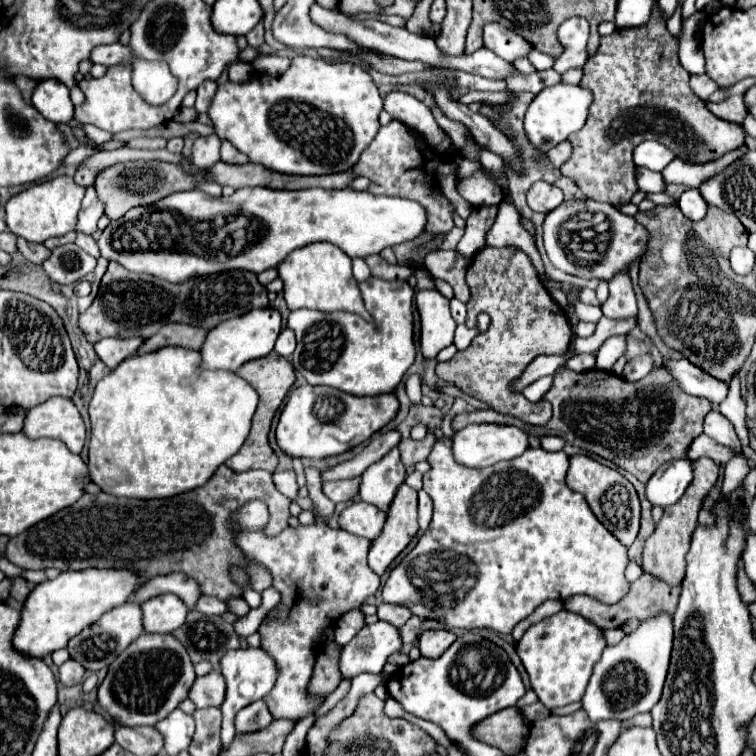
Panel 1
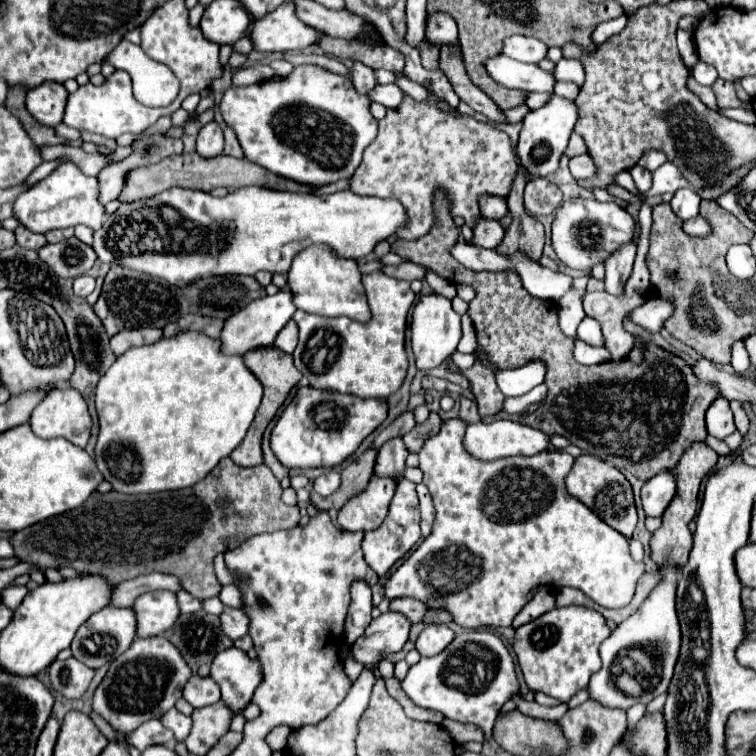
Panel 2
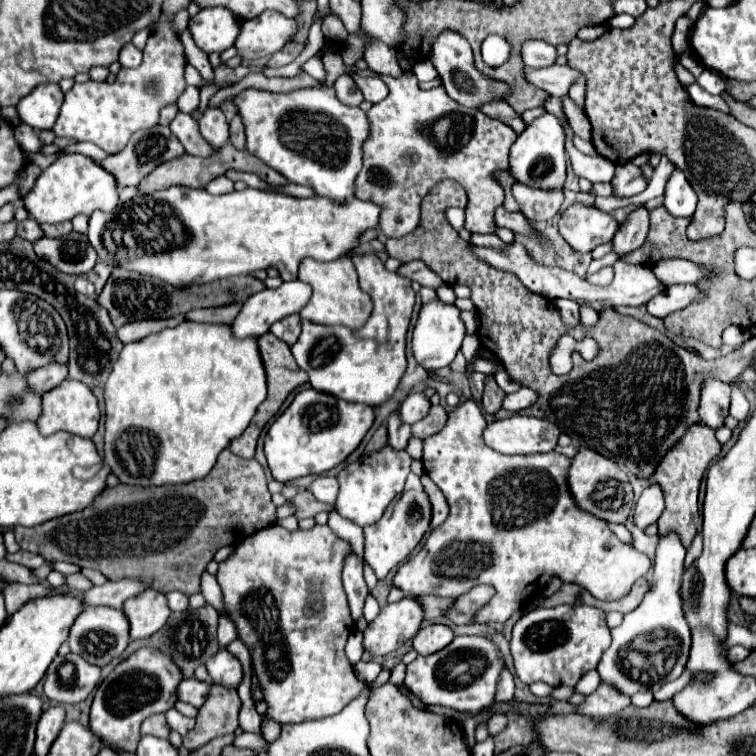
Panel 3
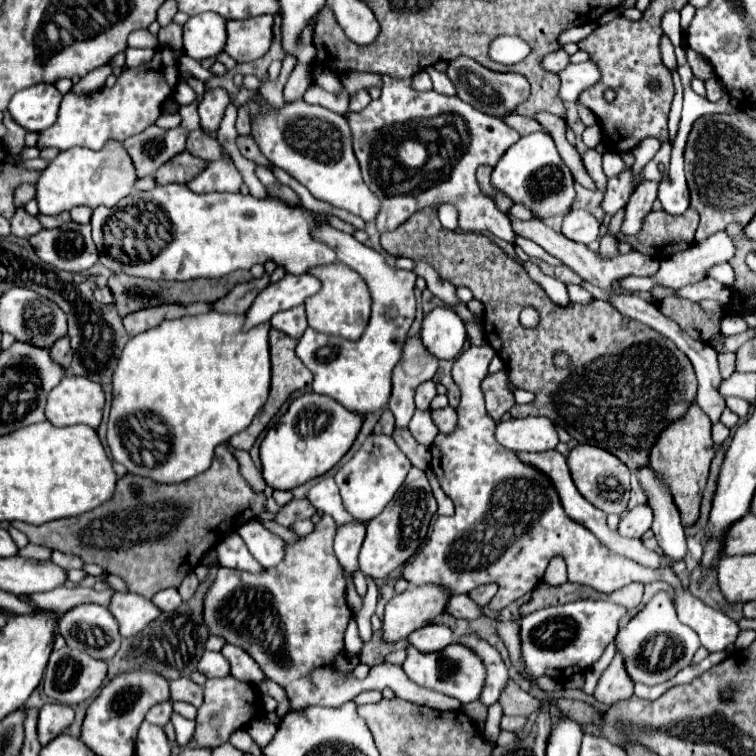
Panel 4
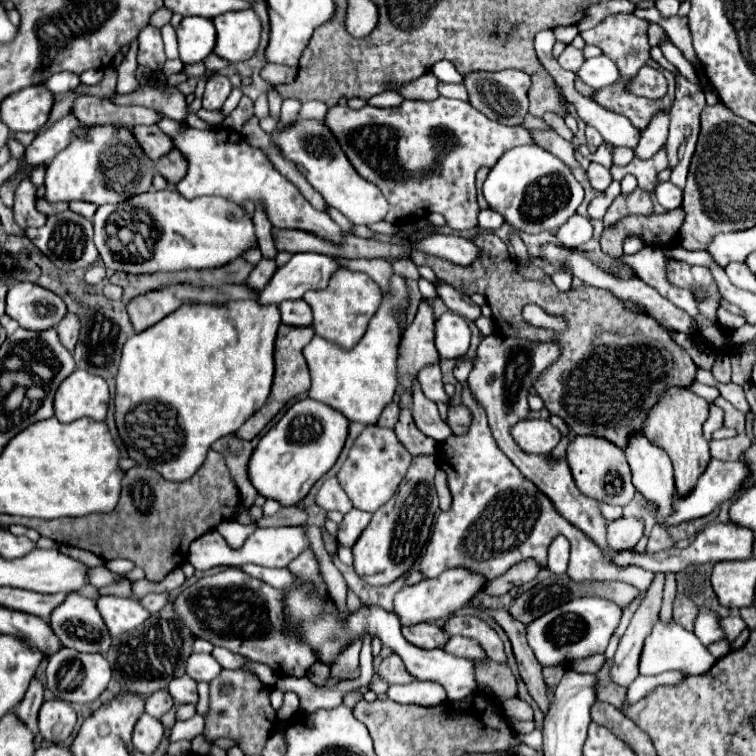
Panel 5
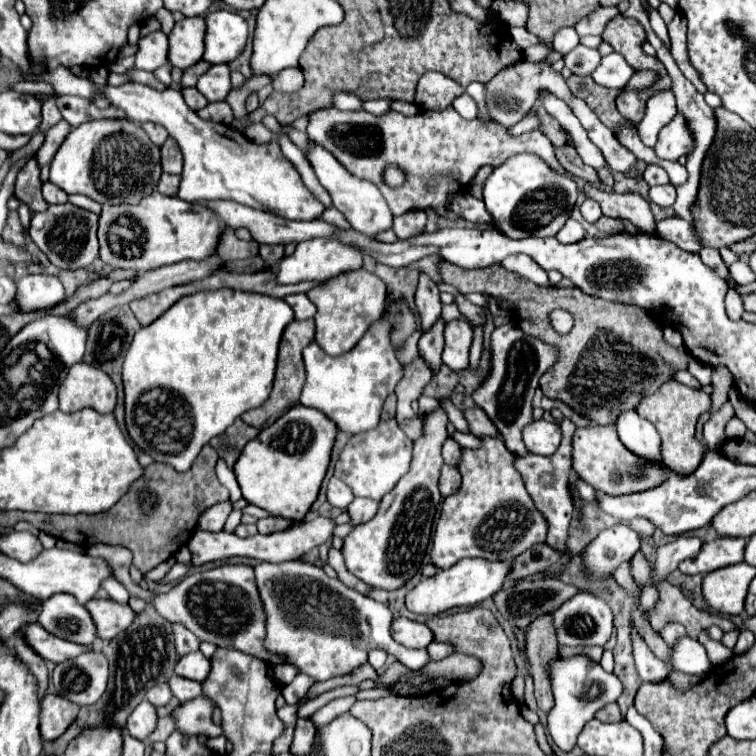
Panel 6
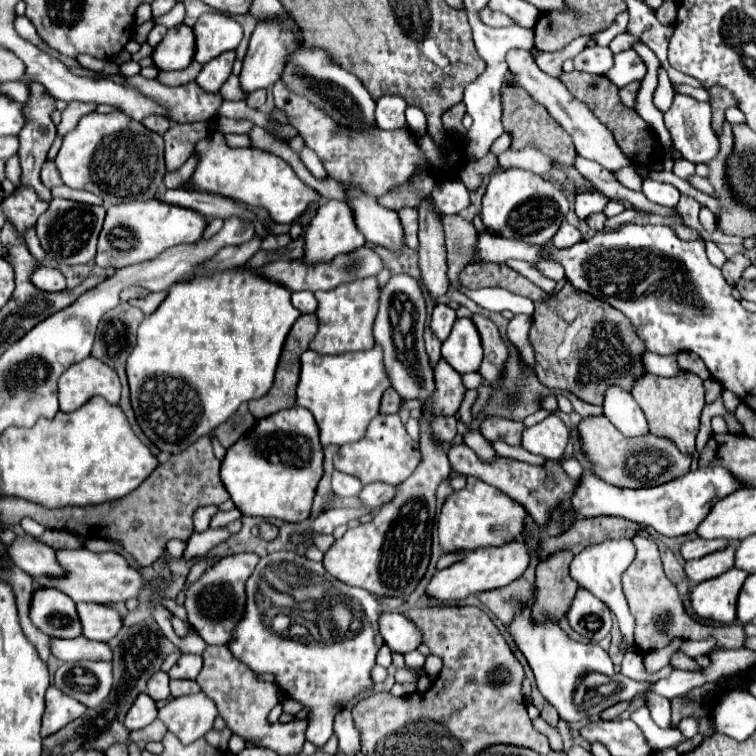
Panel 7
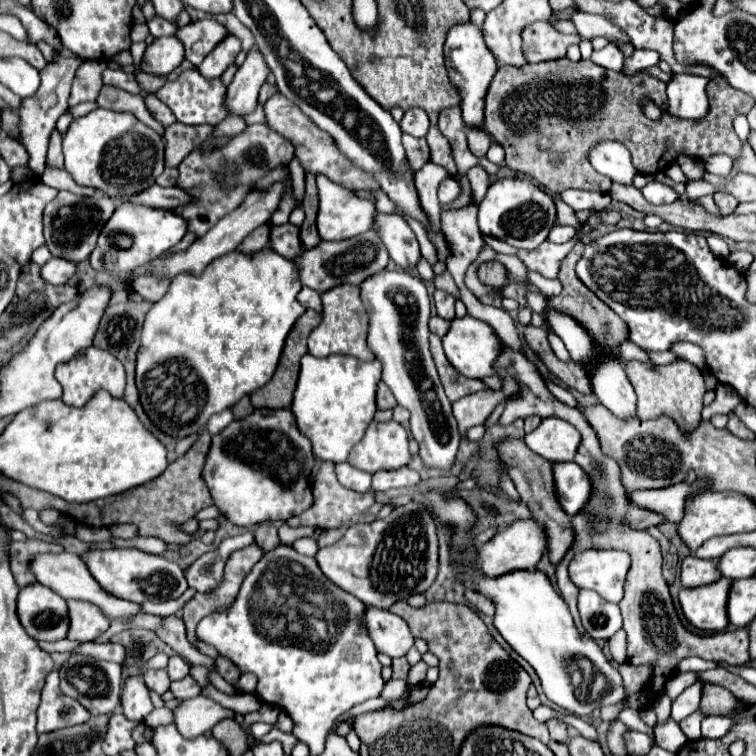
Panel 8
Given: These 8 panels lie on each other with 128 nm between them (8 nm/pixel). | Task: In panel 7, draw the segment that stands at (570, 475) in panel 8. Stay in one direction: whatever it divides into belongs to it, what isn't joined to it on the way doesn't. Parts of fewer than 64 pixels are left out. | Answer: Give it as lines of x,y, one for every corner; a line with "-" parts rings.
696,468
662,486
638,488
638,490
616,488
588,470
578,480
576,492
572,494
570,502
578,518
620,516
626,520
640,522
644,526
652,526
662,536
682,536
694,532
696,526
706,518
710,508
720,498
736,492
738,488
742,488
742,484
726,468

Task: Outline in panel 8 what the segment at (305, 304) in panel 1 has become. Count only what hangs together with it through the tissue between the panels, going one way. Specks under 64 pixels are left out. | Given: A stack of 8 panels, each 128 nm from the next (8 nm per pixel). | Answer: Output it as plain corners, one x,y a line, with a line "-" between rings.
340,284
332,290
322,292
322,322
308,336
308,352
316,358
326,358
332,354
358,356
358,360
374,360
374,354
366,346
366,326
368,318
364,314
364,306
360,302
360,288
352,284

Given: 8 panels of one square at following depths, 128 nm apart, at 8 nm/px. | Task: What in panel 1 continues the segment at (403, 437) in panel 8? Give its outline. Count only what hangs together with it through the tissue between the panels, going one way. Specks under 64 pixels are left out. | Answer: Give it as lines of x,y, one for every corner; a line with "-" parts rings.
352,502
348,504
342,514
338,516
338,524
342,530
364,536
368,540
374,540
386,522
386,512
380,512
378,508
372,508
372,504
364,502

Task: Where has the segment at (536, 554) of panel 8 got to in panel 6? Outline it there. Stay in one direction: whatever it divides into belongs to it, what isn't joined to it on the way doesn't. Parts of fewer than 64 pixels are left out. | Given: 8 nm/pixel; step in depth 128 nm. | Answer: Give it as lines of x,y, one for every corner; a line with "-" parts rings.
464,558
452,568
438,570
434,576
424,578
414,590
408,592
406,596
406,606
408,610
416,614
426,614
426,616
436,616
444,610
450,610
454,606
476,606
482,600
494,596
506,582
508,574
512,572
510,562
492,562
484,558

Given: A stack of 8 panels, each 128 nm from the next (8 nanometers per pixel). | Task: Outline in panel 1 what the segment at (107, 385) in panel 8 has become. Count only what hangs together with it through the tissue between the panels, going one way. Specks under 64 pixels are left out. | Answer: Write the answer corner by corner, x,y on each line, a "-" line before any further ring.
54,396
28,410
24,422
24,434
36,438
62,440
74,454
78,454
86,442
86,426
70,398

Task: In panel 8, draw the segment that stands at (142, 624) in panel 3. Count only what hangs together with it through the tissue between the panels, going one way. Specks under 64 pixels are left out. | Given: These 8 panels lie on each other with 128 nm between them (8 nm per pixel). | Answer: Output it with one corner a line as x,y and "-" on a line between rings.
66,600
68,604
68,618
70,618
70,628
68,628
68,640
82,640
82,642
92,642
98,638
102,632
108,630
110,622
108,618
94,606
78,600

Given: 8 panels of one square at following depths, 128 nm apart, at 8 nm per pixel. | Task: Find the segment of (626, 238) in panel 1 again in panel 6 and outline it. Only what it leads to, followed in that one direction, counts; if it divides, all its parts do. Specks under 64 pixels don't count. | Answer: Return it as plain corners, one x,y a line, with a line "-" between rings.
570,218
570,220
564,224
564,228
556,234
556,238
558,238
558,242
562,242
562,244
574,244
574,242
578,242
578,240
584,238
584,228

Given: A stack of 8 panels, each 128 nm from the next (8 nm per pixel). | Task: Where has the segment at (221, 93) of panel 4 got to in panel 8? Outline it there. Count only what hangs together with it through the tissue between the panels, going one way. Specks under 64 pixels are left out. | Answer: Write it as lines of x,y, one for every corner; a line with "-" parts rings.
228,34
206,58
204,62
198,66
200,74
206,78
218,78
222,76
222,72
234,62
236,54
242,50
240,40
234,34

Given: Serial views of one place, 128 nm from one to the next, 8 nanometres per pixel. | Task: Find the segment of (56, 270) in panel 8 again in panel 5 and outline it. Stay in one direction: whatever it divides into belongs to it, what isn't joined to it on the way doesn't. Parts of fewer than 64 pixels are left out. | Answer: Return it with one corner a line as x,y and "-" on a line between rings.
20,282
8,290
6,314
22,328
46,330
64,318
66,304
60,296
40,288
38,284

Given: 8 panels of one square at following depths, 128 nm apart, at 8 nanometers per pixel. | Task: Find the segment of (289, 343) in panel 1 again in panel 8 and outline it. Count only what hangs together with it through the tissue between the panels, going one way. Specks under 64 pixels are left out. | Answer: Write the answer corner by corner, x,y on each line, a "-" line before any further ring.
304,286
298,294
298,302
304,306
304,308
312,308
316,312
322,312
322,300
320,300
320,294
308,286

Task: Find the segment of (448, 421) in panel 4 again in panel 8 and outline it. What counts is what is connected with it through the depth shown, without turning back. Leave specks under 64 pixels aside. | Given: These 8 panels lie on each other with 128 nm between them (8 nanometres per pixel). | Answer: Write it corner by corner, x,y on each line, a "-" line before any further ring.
506,440
498,444
498,450
504,458
504,462
510,466
510,478
514,480
522,502
528,506
530,514
544,526
546,536
548,536
548,552
550,560
556,564
562,560
562,556
568,552
568,548
574,542
574,530
570,524
570,516
560,508
556,494
554,494
554,484
552,484
552,466
548,460
542,456
534,454
532,450
526,448
524,440

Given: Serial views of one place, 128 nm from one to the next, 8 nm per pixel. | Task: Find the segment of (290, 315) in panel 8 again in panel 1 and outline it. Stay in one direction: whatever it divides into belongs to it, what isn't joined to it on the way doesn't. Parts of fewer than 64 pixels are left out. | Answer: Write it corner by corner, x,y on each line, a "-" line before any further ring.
168,346
168,348
160,348
156,352
130,356
126,360
122,360
120,366
110,370
104,376
104,380
100,380
100,384
96,384
96,392
94,392
94,396
90,400
90,408
88,408
90,422
92,422
88,468
90,468
92,482
96,482
106,494
124,496
124,498
140,498
140,500
170,498
170,496
176,496
176,494
182,494
186,490
194,490
194,488
202,486
220,464
224,464
230,456
234,456
240,450
240,446
244,444
244,440
250,432
250,422
252,422
252,416
254,416
256,406
258,406
258,392
244,378
240,378
236,372
208,372
208,370
204,370
204,372
194,376
196,368
200,368
200,350

